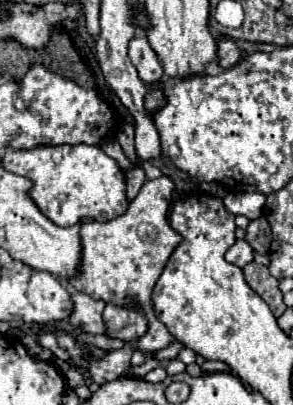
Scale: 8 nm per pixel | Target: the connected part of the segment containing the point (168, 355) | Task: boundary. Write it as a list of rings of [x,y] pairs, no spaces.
[[[172,342],[168,348],[164,348],[164,350],[156,352],[156,354],[154,354],[154,358],[156,358],[156,360],[172,360],[172,358],[176,358],[176,356],[178,356],[180,348],[182,348],[182,344]]]

